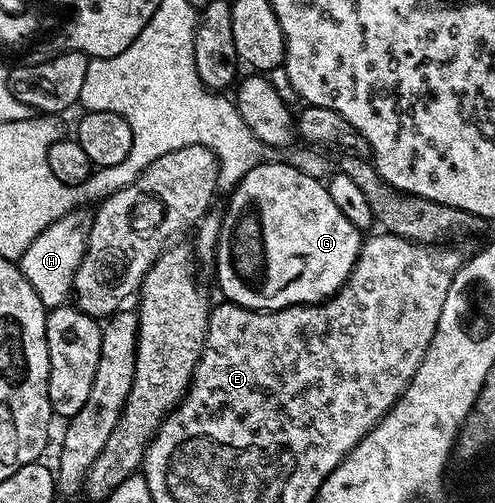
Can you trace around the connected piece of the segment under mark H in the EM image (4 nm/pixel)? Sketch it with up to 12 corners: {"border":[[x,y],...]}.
{"border":[[69,212],[21,256],[46,310],[70,299],[93,218]]}

